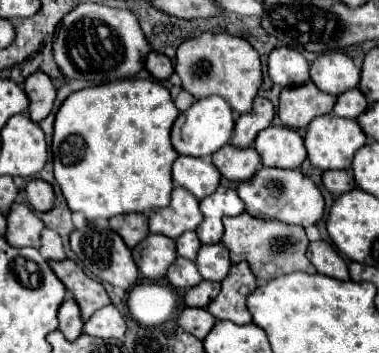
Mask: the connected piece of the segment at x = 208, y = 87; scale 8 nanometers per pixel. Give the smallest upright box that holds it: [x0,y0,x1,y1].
[175,32,263,114]

